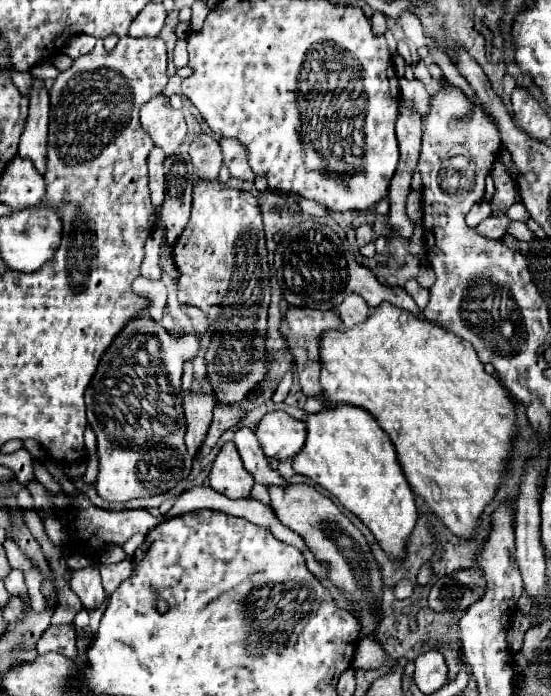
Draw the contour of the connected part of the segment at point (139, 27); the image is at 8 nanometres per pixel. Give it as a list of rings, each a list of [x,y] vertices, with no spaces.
[[[153,3],[147,5],[147,9],[143,9],[143,13],[139,13],[139,17],[135,17],[135,21],[131,23],[129,35],[131,37],[157,37],[159,31],[163,29],[163,21],[165,21],[165,9],[161,3]]]

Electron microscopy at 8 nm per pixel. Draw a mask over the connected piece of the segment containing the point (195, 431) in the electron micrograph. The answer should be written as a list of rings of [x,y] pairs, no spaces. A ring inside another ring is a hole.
[[[193,391],[185,393],[185,399],[183,399],[183,409],[185,409],[185,417],[187,417],[185,443],[187,443],[187,451],[191,453],[191,457],[197,455],[199,445],[203,443],[203,437],[211,423],[213,407],[215,407],[213,395],[193,393]]]

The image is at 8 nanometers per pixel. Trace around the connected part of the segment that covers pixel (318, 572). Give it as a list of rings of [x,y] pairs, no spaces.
[[[304,551],[303,556],[305,558],[309,571],[313,573],[317,579],[326,580],[328,578],[327,573],[329,572],[329,569],[327,569],[327,566],[318,563],[311,551]]]

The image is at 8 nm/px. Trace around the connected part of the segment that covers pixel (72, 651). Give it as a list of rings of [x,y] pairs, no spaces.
[[[67,623],[67,625],[49,625],[43,633],[41,639],[37,641],[37,653],[61,653],[69,659],[77,657],[77,645],[75,645],[75,625]]]

